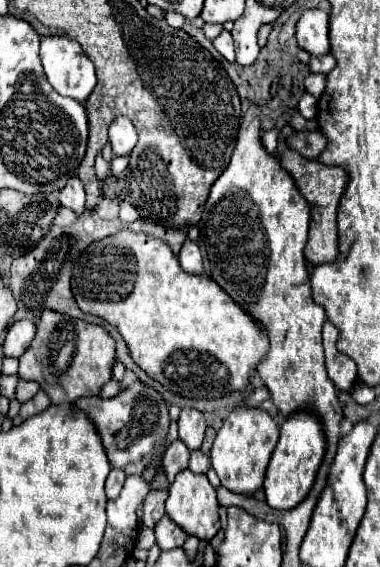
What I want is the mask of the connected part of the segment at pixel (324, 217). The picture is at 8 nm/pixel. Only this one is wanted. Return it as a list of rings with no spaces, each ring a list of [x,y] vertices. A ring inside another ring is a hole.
[[[287,150],[281,154],[281,166],[293,176],[299,192],[311,206],[311,226],[309,226],[309,240],[305,246],[305,258],[319,266],[335,262],[339,254],[339,234],[337,234],[337,210],[341,202],[341,194],[345,194],[345,186],[349,184],[349,176],[339,166],[327,166],[319,160],[309,160],[299,156],[295,150]]]

